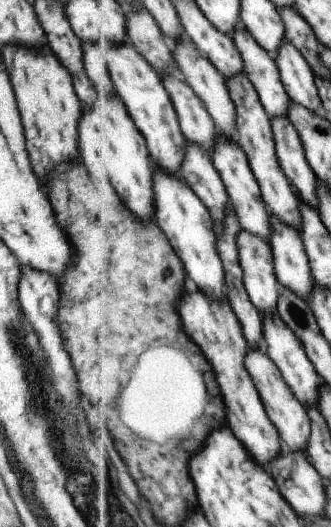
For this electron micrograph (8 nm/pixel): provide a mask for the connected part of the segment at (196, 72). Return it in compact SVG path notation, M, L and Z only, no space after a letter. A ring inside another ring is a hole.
M183 34L178 43L173 45L174 60L179 66L180 73L197 93L197 96L202 98L207 110L214 116L219 135L233 141L233 138L236 137L236 106L226 85L227 78L224 74L221 74L221 71L194 45L194 42L186 34Z

